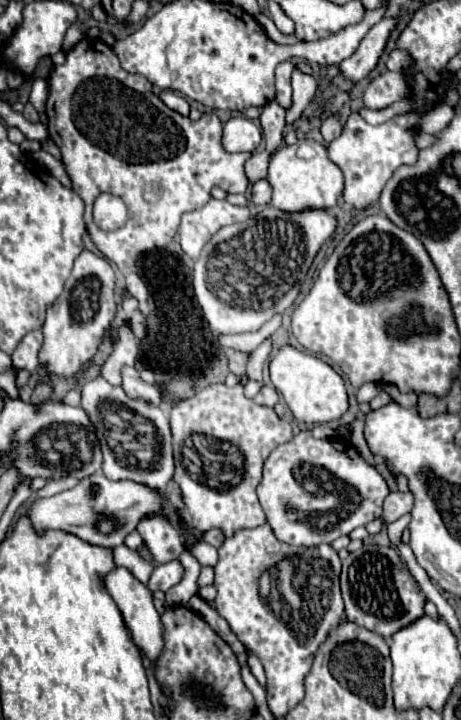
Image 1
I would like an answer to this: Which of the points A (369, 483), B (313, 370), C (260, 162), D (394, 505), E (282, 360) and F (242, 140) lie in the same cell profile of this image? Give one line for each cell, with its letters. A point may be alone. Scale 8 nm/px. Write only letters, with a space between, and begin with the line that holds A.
A
B E
C
D
F

